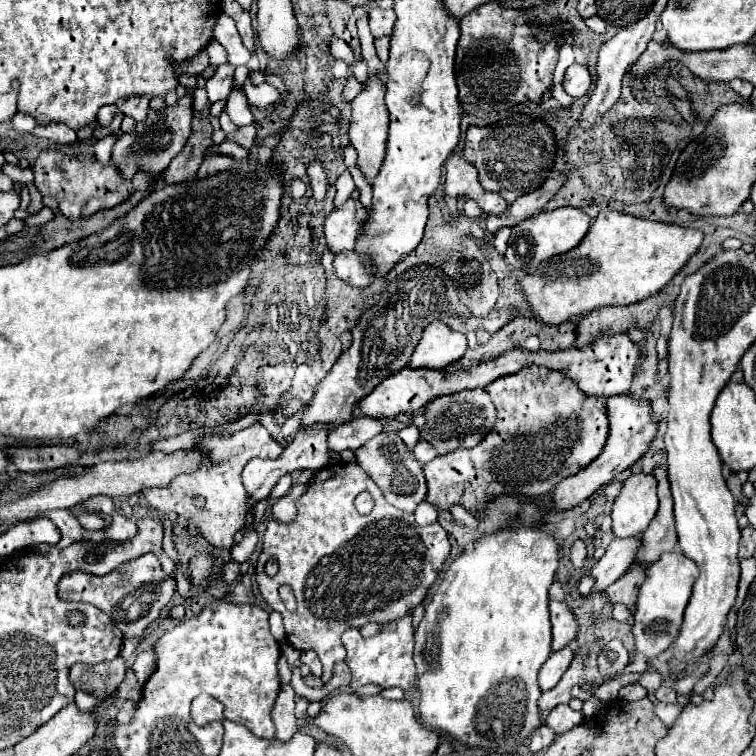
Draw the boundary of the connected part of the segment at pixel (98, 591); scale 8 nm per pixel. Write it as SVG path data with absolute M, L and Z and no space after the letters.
M150 553L120 565L104 577L96 577L86 571L74 571L66 573L58 581L58 595L64 601L92 603L94 607L110 615L110 619L114 619L114 625L124 633L124 637L144 637L146 627L160 617L160 609L170 603L174 593L176 579L172 575L166 575L160 567L158 557Z

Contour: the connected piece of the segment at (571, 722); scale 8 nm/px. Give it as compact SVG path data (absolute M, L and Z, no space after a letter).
M558 705L554 707L548 717L546 717L546 725L550 729L554 729L554 733L566 733L570 729L574 729L576 725L580 725L584 721L584 715L580 711L570 709L568 705Z

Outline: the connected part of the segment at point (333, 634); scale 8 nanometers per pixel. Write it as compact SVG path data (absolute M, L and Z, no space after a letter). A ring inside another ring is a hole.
M338 461L316 471L306 493L298 497L296 509L298 509L296 519L290 523L280 523L278 519L268 517L268 525L262 541L262 553L256 565L256 581L260 585L260 593L266 599L266 603L284 617L288 643L298 651L308 651L308 649L316 651L324 665L322 681L328 683L332 679L334 663L346 659L346 649L340 641L344 629L362 627L372 621L388 623L410 613L418 603L422 603L428 587L436 581L438 571L442 569L444 561L450 555L450 541L448 541L448 533L440 523L420 527L414 521L412 513L404 513L392 507L382 497L382 491L378 489L378 485L374 485L370 475L362 473L362 469L358 469L356 463L348 465L344 461ZM362 491L372 493L376 501L376 507L370 515L360 515L352 503L356 495ZM268 557L276 557L280 565L280 571L274 577L268 577L264 573L264 565ZM282 585L292 587L298 603L296 611L284 609L284 603L278 595L278 587Z

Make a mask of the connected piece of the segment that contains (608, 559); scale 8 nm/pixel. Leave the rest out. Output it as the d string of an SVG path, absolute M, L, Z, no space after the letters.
M642 537L614 539L606 547L606 553L590 573L596 579L596 591L604 591L610 583L618 581L626 573L626 569L634 563L634 549L638 549L638 541L642 541Z

